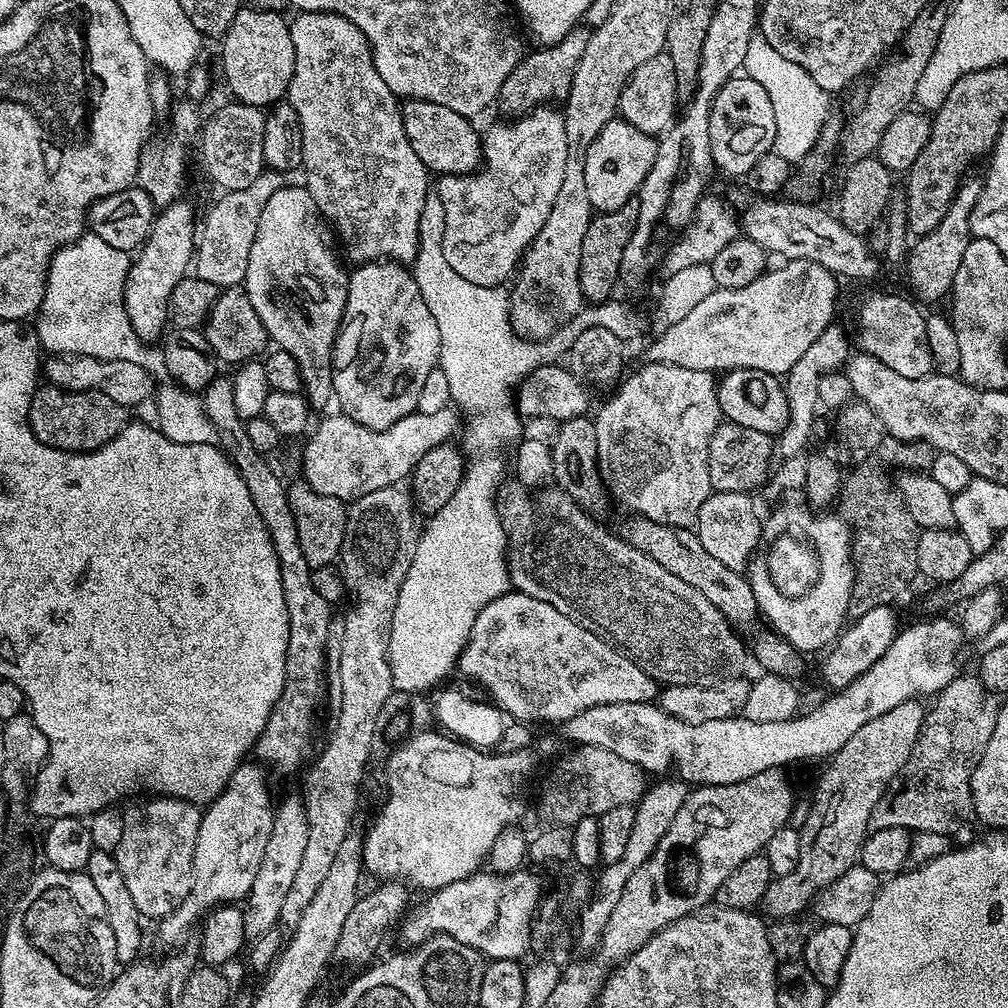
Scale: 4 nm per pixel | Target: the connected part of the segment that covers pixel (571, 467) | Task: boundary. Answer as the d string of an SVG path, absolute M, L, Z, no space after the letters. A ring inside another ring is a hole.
M591 415L570 418L559 425L556 437L550 440L553 456L553 476L555 487L564 492L584 512L598 514L610 505L610 497L600 477L600 455L598 454L598 434L596 422Z

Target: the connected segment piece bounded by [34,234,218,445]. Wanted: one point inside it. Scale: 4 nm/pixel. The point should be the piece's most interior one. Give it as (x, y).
(83, 314)

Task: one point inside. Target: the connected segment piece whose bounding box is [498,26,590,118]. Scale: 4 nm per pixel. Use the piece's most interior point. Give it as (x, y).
(546, 75)

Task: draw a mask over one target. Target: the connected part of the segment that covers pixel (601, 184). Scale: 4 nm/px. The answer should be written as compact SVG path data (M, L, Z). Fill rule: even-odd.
M623 118L602 126L602 134L590 142L584 159L586 194L590 194L590 202L597 213L618 210L618 206L639 193L646 174L650 174L650 166L654 166L657 143L657 137L647 136Z

